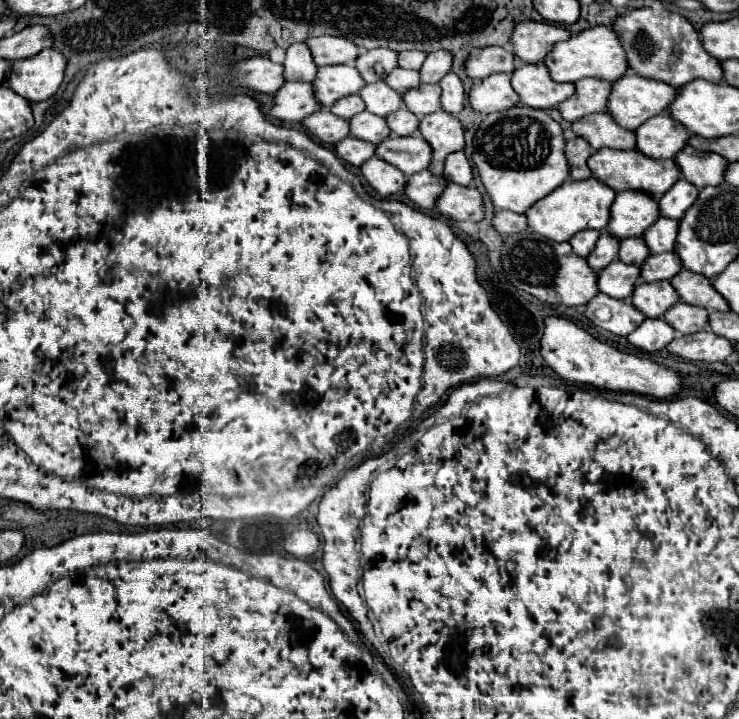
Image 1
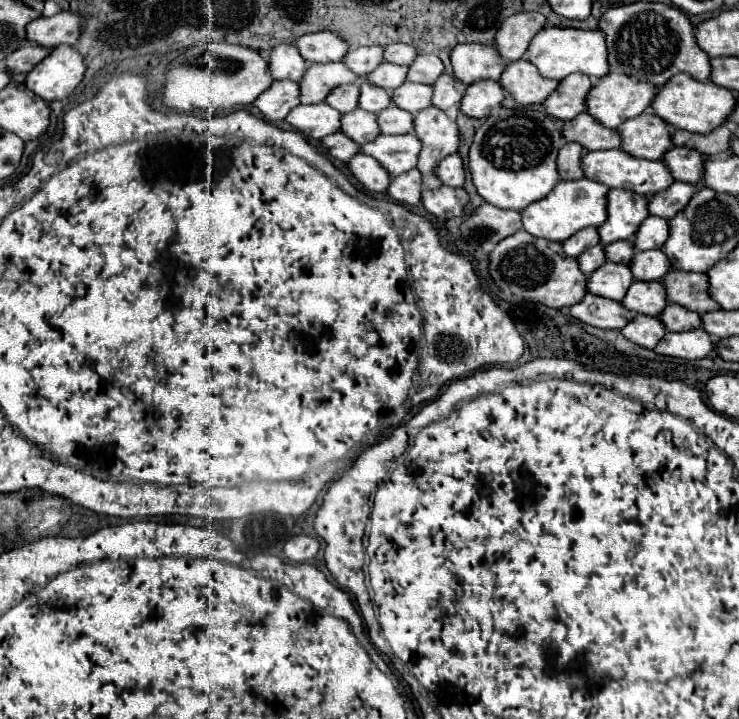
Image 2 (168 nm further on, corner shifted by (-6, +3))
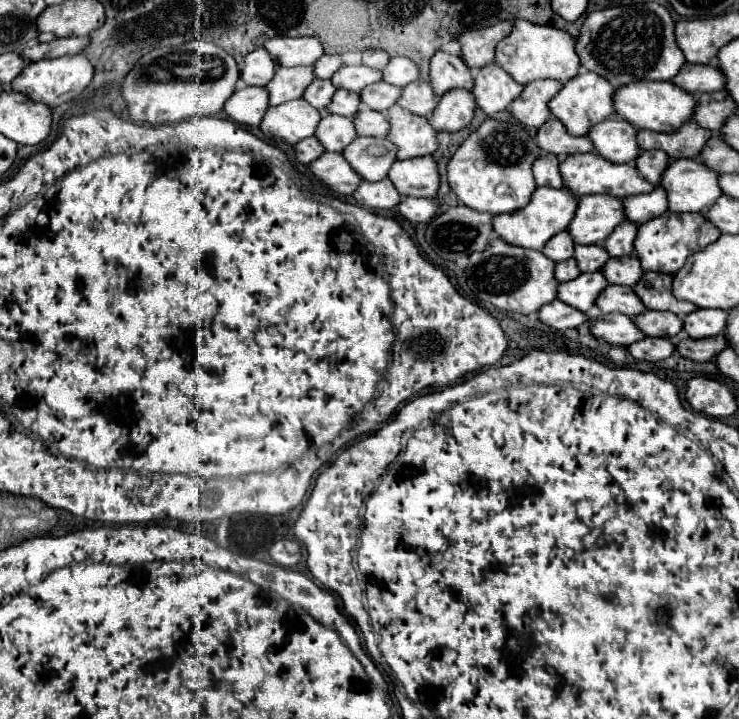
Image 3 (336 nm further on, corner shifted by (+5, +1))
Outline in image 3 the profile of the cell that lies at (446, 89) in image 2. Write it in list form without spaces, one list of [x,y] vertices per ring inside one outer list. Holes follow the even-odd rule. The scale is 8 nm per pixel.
[[[417,80],[417,82],[411,82],[409,86],[403,88],[401,102],[397,102],[397,104],[407,108],[413,114],[431,116],[433,110],[437,108],[437,104],[439,104],[439,96],[433,92],[429,82]]]

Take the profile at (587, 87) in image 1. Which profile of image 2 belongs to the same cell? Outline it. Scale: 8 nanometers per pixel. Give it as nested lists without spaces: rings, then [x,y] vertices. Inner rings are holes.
[[[572,74],[560,80],[560,88],[544,100],[544,108],[552,118],[558,120],[572,120],[580,112],[584,112],[584,96],[592,88],[592,80],[582,74]]]

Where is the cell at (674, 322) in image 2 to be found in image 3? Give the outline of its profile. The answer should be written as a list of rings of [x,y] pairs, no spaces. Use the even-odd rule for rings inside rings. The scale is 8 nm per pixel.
[[[647,310],[635,318],[635,324],[647,334],[647,336],[663,336],[671,338],[683,328],[683,320],[677,314],[669,312],[653,312]]]

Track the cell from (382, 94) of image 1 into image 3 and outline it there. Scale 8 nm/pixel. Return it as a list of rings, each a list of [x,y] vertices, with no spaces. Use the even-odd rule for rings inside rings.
[[[337,90],[337,98],[333,98],[333,106],[329,106],[327,112],[341,114],[347,118],[353,118],[361,108],[361,94],[351,90]]]

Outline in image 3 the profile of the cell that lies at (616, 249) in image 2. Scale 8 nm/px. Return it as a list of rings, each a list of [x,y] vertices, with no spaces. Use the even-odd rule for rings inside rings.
[[[597,244],[597,246],[575,246],[575,260],[579,264],[579,268],[583,272],[597,272],[605,266],[605,262],[609,260],[609,252],[605,250],[605,246]]]

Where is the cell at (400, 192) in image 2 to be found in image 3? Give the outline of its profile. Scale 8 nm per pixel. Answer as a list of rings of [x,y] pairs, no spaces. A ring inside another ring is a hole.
[[[383,178],[379,182],[361,182],[359,188],[353,194],[355,202],[367,208],[381,208],[381,210],[389,210],[395,208],[401,202],[399,192],[395,190],[393,182],[389,178]]]

